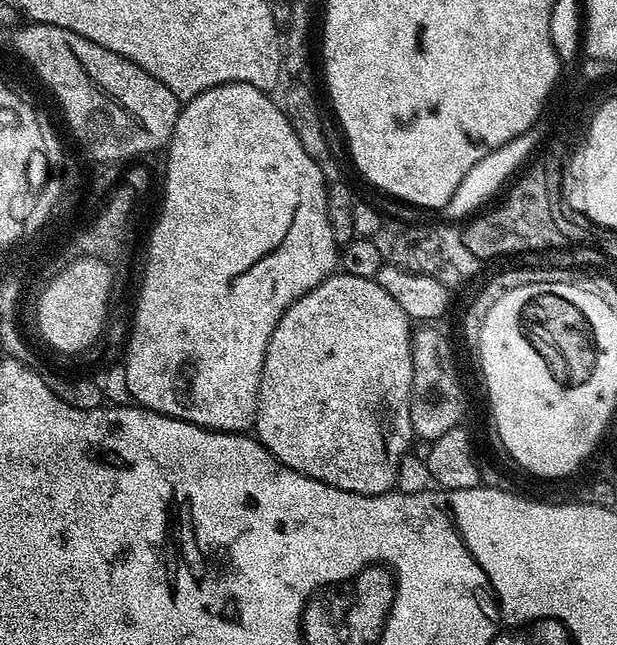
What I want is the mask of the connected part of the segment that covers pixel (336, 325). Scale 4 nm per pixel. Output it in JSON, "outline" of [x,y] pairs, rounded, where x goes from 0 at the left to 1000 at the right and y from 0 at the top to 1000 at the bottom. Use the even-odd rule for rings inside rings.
{"outline":[[[566,422],[530,428],[509,450],[502,450],[457,487],[451,505],[444,505],[444,518],[431,536],[428,572],[421,581],[421,609],[415,631],[415,654],[412,659],[413,681],[421,684],[428,696],[451,716],[457,716],[470,729],[496,735],[511,744],[538,750],[562,763],[579,763],[588,769],[611,769],[621,763],[637,761],[642,736],[648,732],[648,712],[661,695],[661,687],[671,682],[668,656],[665,654],[665,617],[668,616],[668,522],[665,498],[660,487],[613,443],[608,431],[580,431]]]}

